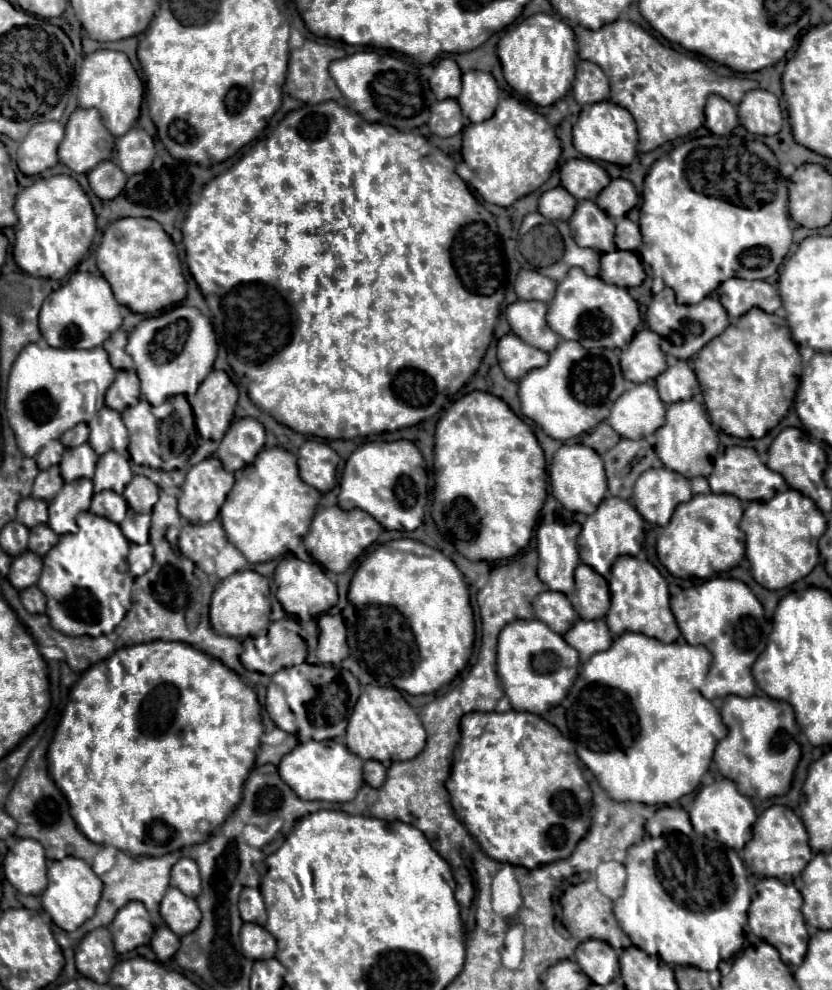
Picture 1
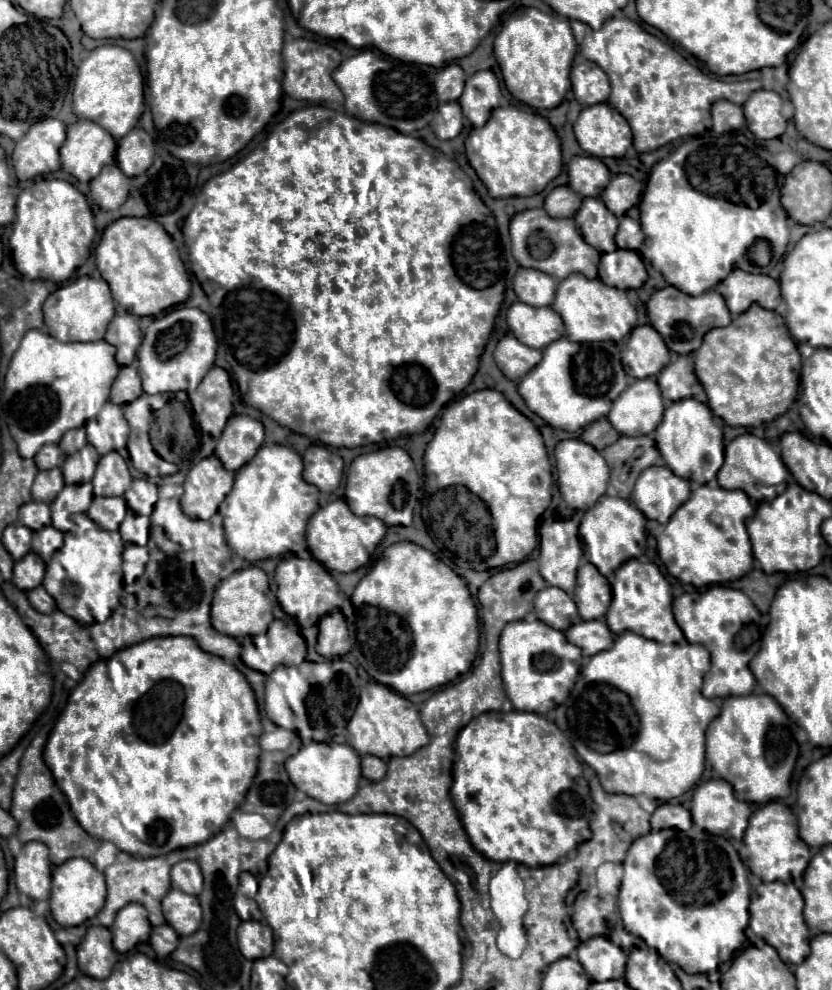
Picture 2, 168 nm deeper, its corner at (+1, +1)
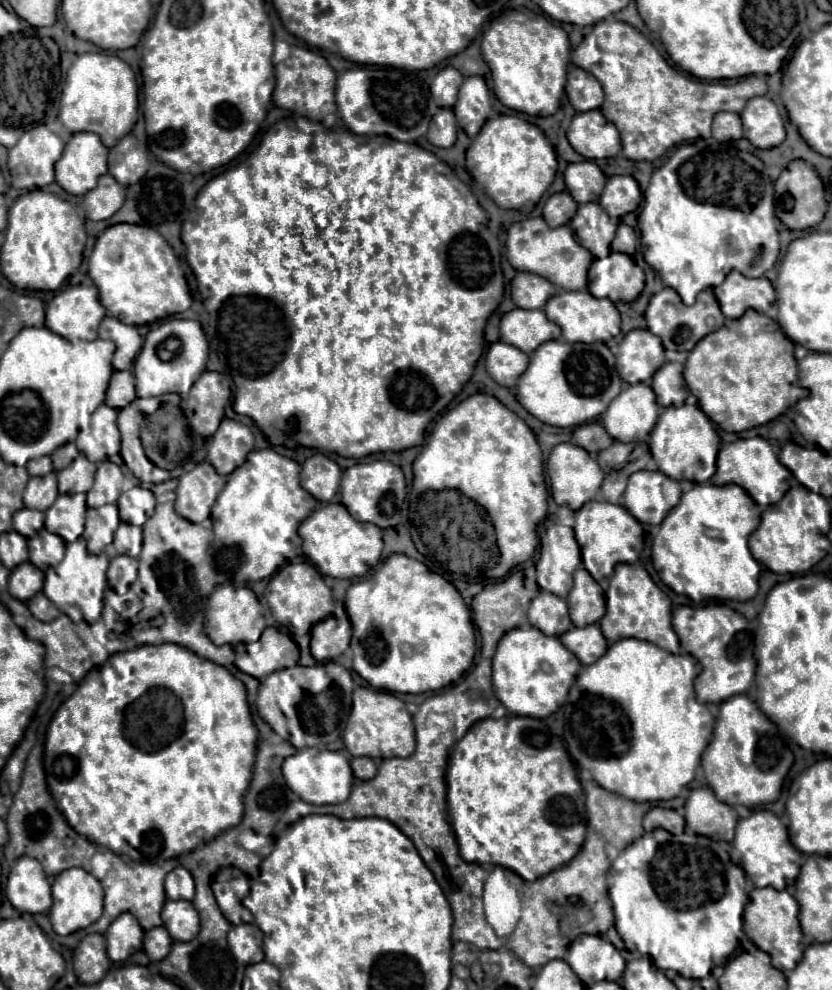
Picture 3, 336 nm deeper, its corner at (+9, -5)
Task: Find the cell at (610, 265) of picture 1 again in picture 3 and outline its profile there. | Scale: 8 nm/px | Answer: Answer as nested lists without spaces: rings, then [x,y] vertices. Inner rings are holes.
[[[610,253],[604,259],[594,259],[588,271],[588,289],[610,301],[634,301],[644,289],[644,271],[630,255]]]

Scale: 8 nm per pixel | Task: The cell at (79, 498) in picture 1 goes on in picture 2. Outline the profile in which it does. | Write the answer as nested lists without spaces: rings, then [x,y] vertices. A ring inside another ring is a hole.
[[[66,485],[60,495],[50,503],[52,509],[52,525],[60,531],[76,531],[76,523],[72,521],[74,513],[86,513],[92,503],[92,485]]]

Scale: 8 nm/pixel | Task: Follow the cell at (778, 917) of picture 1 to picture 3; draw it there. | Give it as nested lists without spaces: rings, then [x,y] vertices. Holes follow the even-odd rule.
[[[774,887],[754,889],[750,893],[750,903],[744,909],[744,933],[756,943],[758,949],[772,957],[772,965],[780,971],[790,971],[802,959],[802,931],[798,923],[798,903],[786,891],[776,891]]]

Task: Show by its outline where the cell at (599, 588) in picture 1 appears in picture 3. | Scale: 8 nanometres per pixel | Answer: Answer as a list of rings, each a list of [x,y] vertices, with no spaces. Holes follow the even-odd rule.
[[[584,569],[574,571],[574,585],[566,597],[569,616],[576,627],[586,627],[604,615],[602,587]]]

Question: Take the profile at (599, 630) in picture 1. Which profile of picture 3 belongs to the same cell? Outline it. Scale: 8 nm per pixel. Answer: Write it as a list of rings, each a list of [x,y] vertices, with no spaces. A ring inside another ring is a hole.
[[[588,625],[588,627],[574,627],[572,631],[566,631],[564,635],[560,635],[560,641],[564,643],[564,647],[568,647],[582,665],[592,665],[596,663],[604,651],[608,649],[608,643],[600,631],[600,625]]]

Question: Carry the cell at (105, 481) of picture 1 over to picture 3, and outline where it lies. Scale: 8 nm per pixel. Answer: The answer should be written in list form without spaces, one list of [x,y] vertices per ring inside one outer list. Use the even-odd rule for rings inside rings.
[[[100,461],[96,475],[94,475],[94,485],[86,493],[88,495],[88,507],[100,507],[106,503],[116,503],[120,493],[122,493],[122,481],[124,475],[120,467],[112,461]]]

